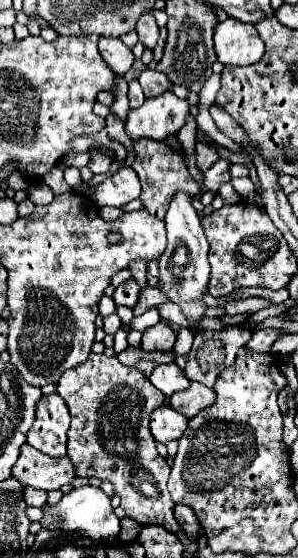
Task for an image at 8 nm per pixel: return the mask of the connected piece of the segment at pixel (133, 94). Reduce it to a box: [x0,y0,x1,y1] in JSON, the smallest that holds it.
[128,80,144,108]

